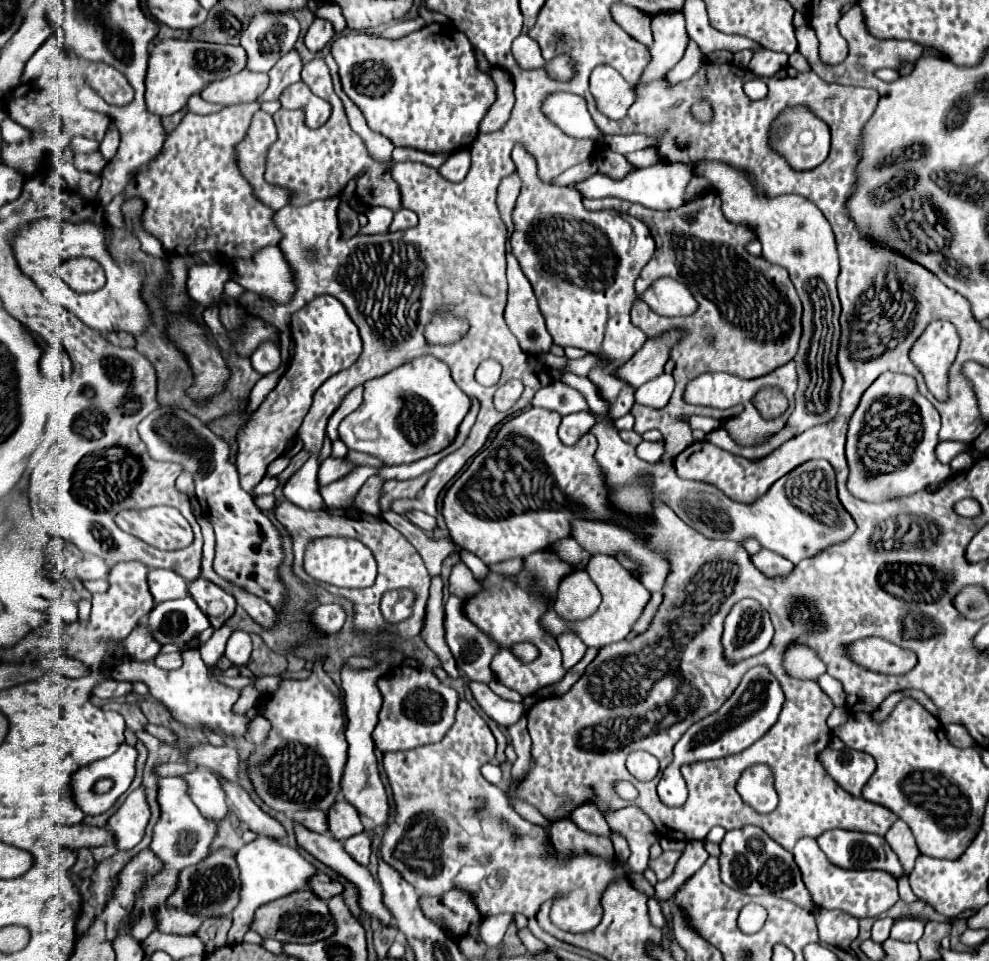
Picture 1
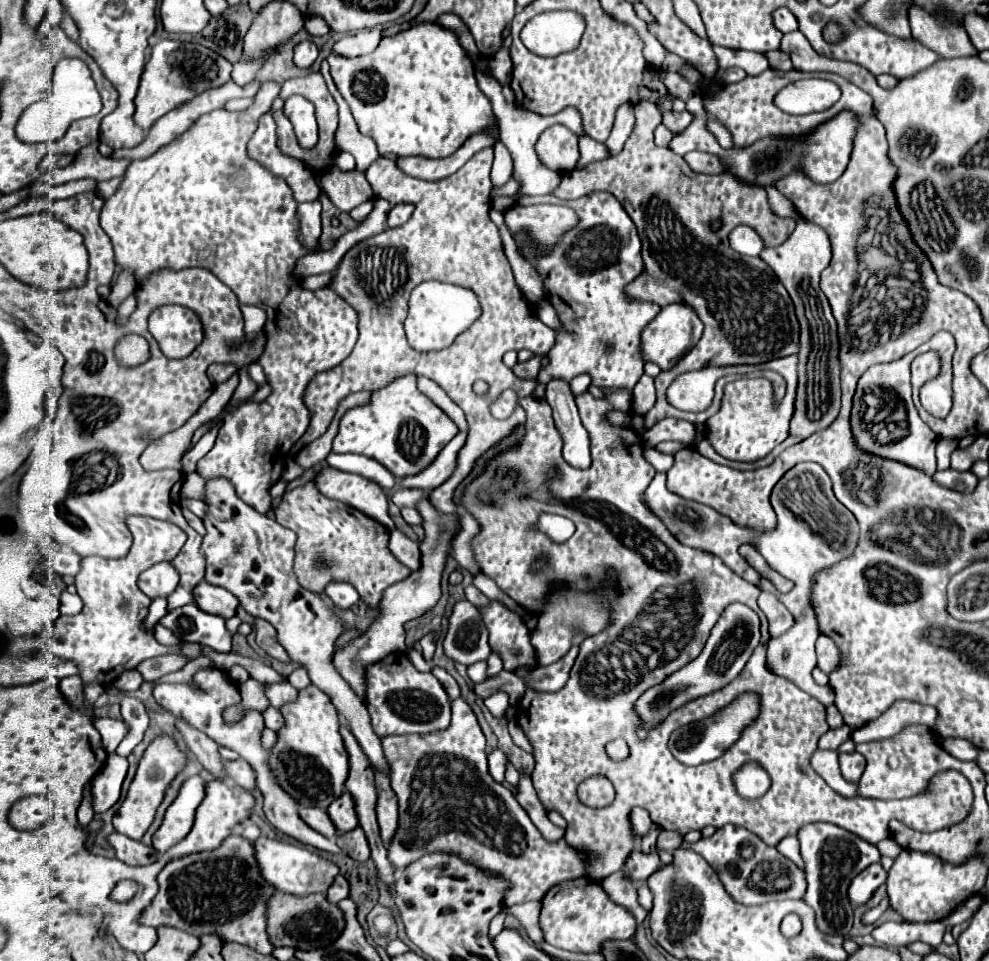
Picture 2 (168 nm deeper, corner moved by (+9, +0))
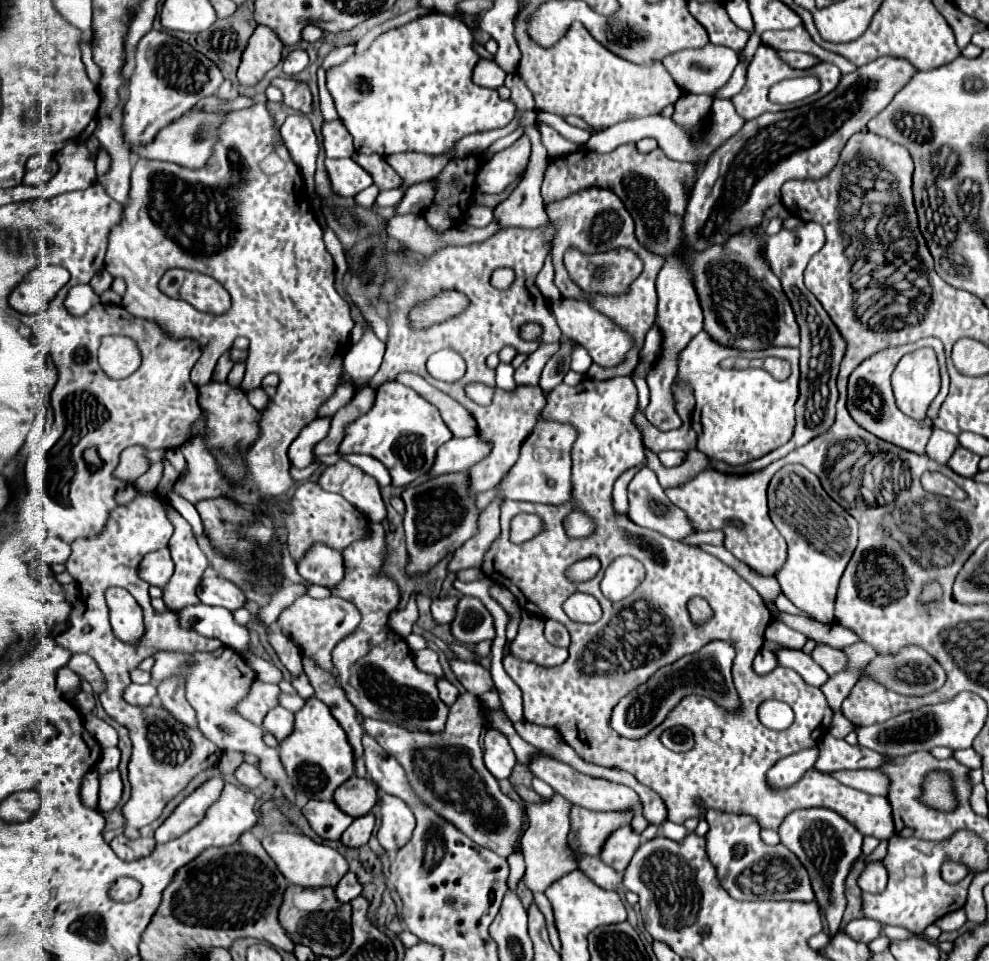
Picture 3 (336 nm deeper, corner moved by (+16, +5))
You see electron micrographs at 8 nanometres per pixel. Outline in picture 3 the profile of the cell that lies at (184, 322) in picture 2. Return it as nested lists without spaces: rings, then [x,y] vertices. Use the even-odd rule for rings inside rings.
[[[262,102],[254,104],[252,108],[228,114],[226,122],[220,126],[220,142],[214,148],[214,156],[202,170],[186,170],[170,162],[146,158],[140,158],[134,164],[130,200],[124,206],[120,224],[110,232],[110,244],[106,252],[106,270],[112,276],[124,278],[128,286],[122,298],[122,308],[126,308],[132,316],[162,324],[162,328],[174,338],[186,336],[200,342],[202,356],[190,372],[190,380],[196,386],[210,382],[218,356],[232,348],[232,340],[236,336],[250,340],[241,389],[260,387],[262,378],[270,372],[280,376],[276,396],[270,400],[268,408],[262,410],[260,438],[244,458],[248,464],[248,478],[242,484],[228,486],[228,480],[222,478],[212,452],[204,446],[202,440],[198,440],[198,436],[180,448],[188,464],[188,474],[182,482],[172,486],[172,492],[178,492],[192,504],[214,496],[232,496],[238,502],[244,500],[256,504],[262,498],[286,494],[296,484],[290,476],[290,460],[286,456],[288,446],[298,438],[300,430],[318,416],[318,408],[336,392],[340,382],[342,358],[352,346],[350,332],[354,328],[354,320],[350,316],[348,304],[334,290],[334,260],[330,252],[326,254],[320,222],[312,210],[312,204],[308,212],[308,202],[310,198],[306,194],[304,176],[284,148],[276,120]],[[222,234],[228,238],[226,248],[218,248],[216,244]],[[170,268],[196,270],[218,278],[218,282],[222,282],[222,286],[228,288],[228,294],[232,296],[230,310],[214,316],[196,308],[176,308],[176,304],[172,304],[174,300],[158,290],[162,274]]]

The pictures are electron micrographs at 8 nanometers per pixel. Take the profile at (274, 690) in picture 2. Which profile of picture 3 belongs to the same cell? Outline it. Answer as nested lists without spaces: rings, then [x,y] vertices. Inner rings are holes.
[[[282,694],[282,696],[280,696],[280,706],[284,706],[284,708],[290,710],[290,712],[298,712],[298,710],[304,706],[304,700],[302,700],[298,694],[294,694],[294,696]]]

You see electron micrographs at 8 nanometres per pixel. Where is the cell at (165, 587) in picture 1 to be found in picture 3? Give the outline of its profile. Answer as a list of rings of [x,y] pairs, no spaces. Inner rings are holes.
[[[168,548],[150,552],[140,562],[140,578],[144,578],[152,586],[160,586],[160,588],[166,586],[172,572],[174,572],[174,564],[172,564]]]

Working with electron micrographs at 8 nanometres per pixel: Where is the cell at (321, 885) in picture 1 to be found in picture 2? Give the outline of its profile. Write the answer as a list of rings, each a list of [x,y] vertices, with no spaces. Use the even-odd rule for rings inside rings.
[[[343,875],[335,877],[331,889],[327,889],[327,901],[331,901],[331,903],[339,903],[339,901],[345,899],[347,895],[349,895],[349,883],[345,881]]]

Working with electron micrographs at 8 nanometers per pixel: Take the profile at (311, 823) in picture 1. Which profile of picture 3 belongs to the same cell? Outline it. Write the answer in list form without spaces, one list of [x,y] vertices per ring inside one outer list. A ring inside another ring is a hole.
[[[308,800],[302,814],[308,818],[312,830],[324,840],[340,840],[342,832],[354,822],[354,818],[342,812],[334,802],[322,800]]]

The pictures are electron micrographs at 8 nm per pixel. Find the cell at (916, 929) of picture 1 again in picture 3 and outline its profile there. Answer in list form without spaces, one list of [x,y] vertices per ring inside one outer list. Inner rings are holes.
[[[858,918],[858,920],[850,920],[842,932],[846,936],[850,936],[852,940],[860,940],[864,944],[868,944],[870,940],[874,940],[876,936],[880,936],[880,930],[882,930],[882,924],[876,922],[876,920],[870,920],[870,918]]]

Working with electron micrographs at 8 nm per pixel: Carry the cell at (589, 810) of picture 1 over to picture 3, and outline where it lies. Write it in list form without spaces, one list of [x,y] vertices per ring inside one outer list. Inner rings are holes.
[[[537,777],[533,778],[532,787],[538,794],[540,794],[546,800],[549,800],[555,793],[551,786],[549,786],[547,783]]]

